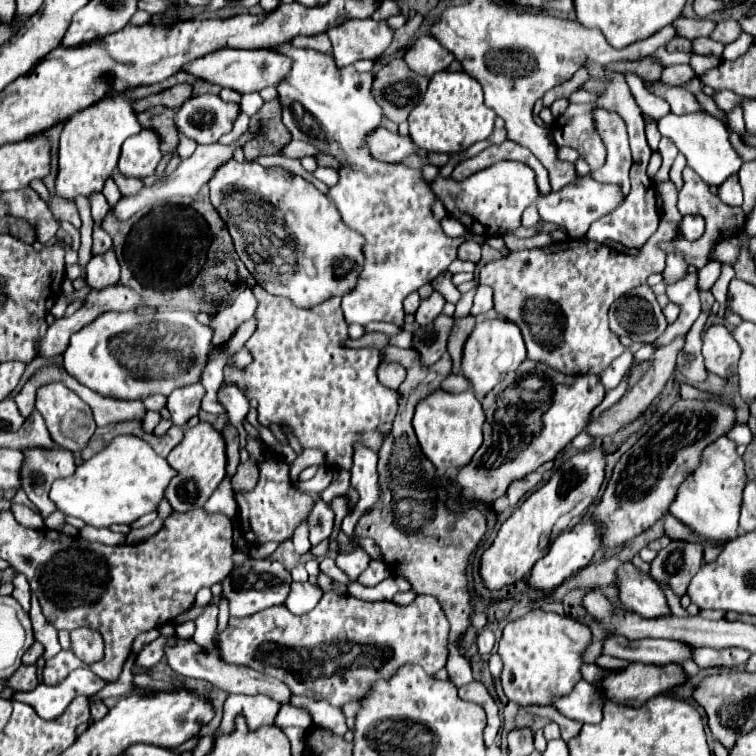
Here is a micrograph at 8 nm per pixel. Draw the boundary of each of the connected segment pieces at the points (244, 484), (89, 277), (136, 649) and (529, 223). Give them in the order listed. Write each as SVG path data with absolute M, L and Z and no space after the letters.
M248 460L248 462L238 464L236 474L232 476L232 488L236 492L238 490L252 490L256 480L258 480L258 466L254 464L254 460Z
M114 250L92 256L92 260L86 266L86 284L92 290L102 290L102 288L114 286L118 282L118 278L120 278L120 264L116 260Z
M158 628L138 635L132 645L132 652L138 654L146 645L160 636Z
M530 205L525 209L521 218L521 224L526 227L533 227L541 220L535 205Z

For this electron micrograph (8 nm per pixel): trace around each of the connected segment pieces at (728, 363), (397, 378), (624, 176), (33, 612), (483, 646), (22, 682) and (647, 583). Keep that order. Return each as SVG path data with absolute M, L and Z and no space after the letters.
M710 326L702 336L702 356L708 372L720 376L720 378L732 378L736 376L736 364L740 356L738 342L728 332L726 326Z
M380 364L378 366L378 380L388 384L388 388L398 388L406 376L406 370L400 364Z
M596 110L594 118L598 124L598 132L608 148L608 158L606 164L592 174L592 178L602 184L618 184L622 188L622 196L626 198L630 192L628 172L632 166L626 126L618 114L608 110Z
M35 594L31 595L29 616L35 640L44 646L44 654L42 656L44 656L44 660L50 660L52 656L56 656L62 650L62 646L58 642L58 632L54 630L54 626L48 623L44 614L42 614Z
M482 630L482 632L478 634L476 644L478 644L478 652L480 652L480 656L490 654L492 648L494 648L494 632L492 632L492 630Z
M36 664L32 666L20 666L10 678L8 678L8 686L14 688L16 692L28 692L34 690L38 686L38 672L36 672Z
M632 562L620 566L618 590L620 590L622 604L630 612L646 620L654 620L670 614L662 588L658 588L658 584L648 574L640 572Z

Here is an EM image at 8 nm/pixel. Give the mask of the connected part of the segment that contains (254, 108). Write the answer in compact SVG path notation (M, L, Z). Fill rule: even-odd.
M244 94L240 100L240 110L242 112L246 110L248 116L254 116L262 108L262 104L264 104L264 100L260 98L260 94Z

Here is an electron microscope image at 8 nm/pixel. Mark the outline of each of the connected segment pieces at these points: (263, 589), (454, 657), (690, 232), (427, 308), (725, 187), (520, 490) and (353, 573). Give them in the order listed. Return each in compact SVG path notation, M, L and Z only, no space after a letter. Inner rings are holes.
M246 560L240 566L234 566L230 570L230 576L222 580L222 594L230 596L230 616L244 618L258 610L282 604L290 592L290 572L280 564L272 560Z
M448 646L450 654L448 654L448 662L446 662L446 670L450 680L456 686L464 686L468 682L472 682L472 668L468 664L468 660L464 656L460 656L460 652L456 652L454 646Z
M684 216L680 224L680 236L686 240L698 240L704 232L704 218L702 216Z
M432 292L430 298L426 298L426 300L420 302L420 306L418 306L418 310L416 310L416 322L418 322L420 326L430 324L430 322L442 312L444 304L446 304L444 298L442 298L438 292Z
M730 176L718 188L718 196L728 206L742 206L742 188L740 188L740 182L738 182L738 176Z
M514 480L506 492L508 496L508 502L510 502L510 508L514 508L518 504L518 500L528 492L528 484L526 480Z
M352 550L348 554L338 554L336 564L338 564L338 568L342 568L350 576L350 580L356 580L368 568L370 558L362 550Z

